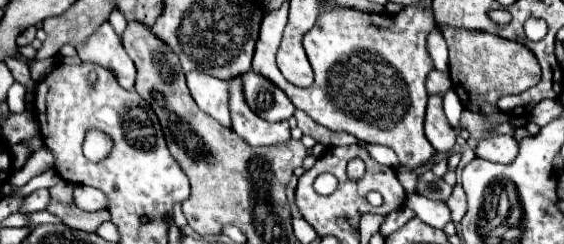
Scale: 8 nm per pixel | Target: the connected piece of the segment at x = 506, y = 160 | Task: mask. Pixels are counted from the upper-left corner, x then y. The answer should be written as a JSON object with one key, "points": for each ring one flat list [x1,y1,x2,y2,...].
{"points":[[491,133,485,141,479,141,477,155,493,163,509,165,517,157,517,141,501,133]]}

